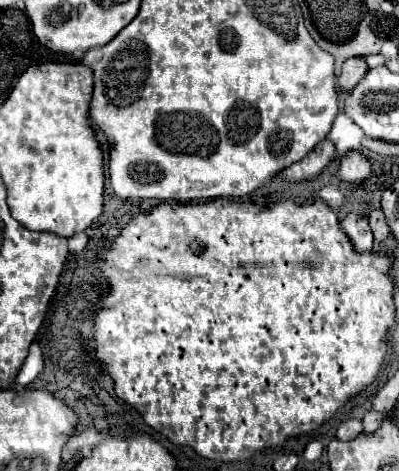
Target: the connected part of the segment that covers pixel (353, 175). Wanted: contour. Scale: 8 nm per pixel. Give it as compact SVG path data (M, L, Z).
M351 151L347 155L343 155L341 159L341 167L339 167L339 175L343 181L347 183L361 183L371 175L371 161L365 159L361 153Z

